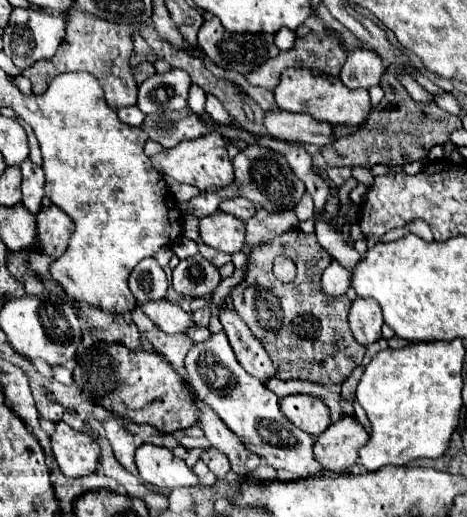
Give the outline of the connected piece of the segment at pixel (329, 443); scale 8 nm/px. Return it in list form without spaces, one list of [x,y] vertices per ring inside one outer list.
[[[342,413],[320,437],[316,437],[314,455],[330,473],[342,473],[358,461],[358,449],[370,439],[356,415]]]

